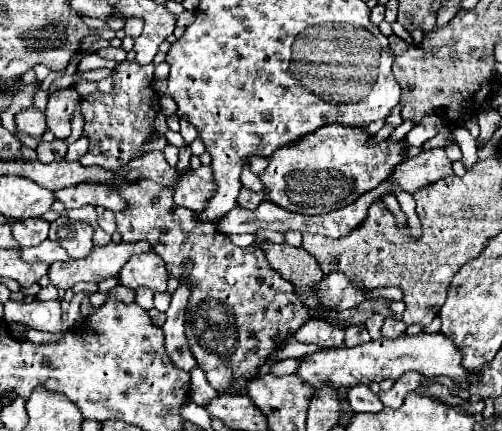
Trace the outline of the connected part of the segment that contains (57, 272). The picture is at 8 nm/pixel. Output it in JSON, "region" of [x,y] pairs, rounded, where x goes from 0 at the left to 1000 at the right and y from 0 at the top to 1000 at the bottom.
{"region":[[[291,559],[275,564],[219,564],[207,573],[187,573],[183,587],[155,606],[135,610],[108,610],[100,615],[100,657],[116,671],[143,671],[159,652],[203,652],[215,643],[231,643],[235,629],[247,619],[247,606],[255,606],[263,592],[299,582],[299,568]]]}

